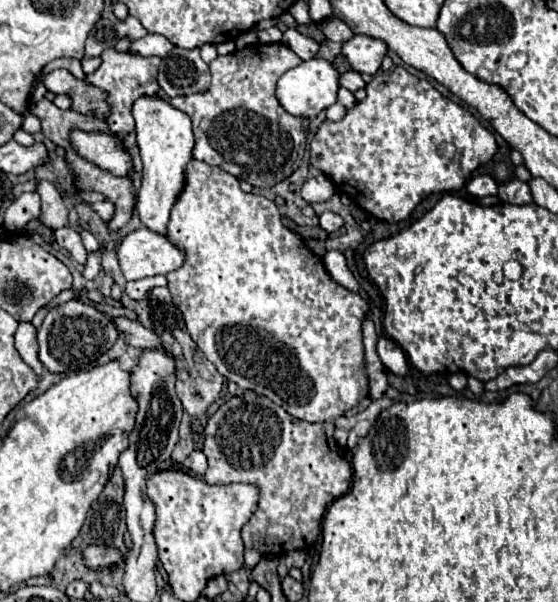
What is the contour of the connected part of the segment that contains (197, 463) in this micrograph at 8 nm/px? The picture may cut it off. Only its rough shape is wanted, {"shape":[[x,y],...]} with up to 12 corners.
{"shape":[[194,450],[184,466],[192,474],[204,474],[208,464],[202,450]]}

